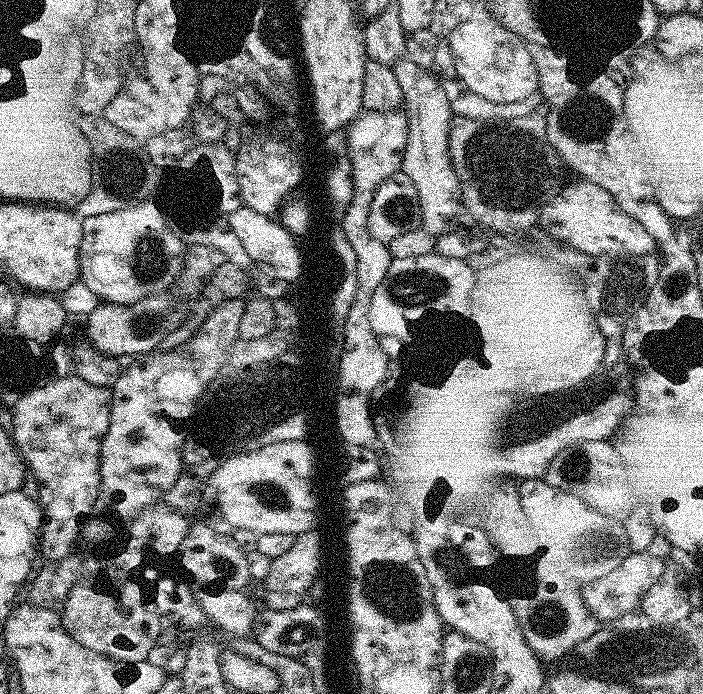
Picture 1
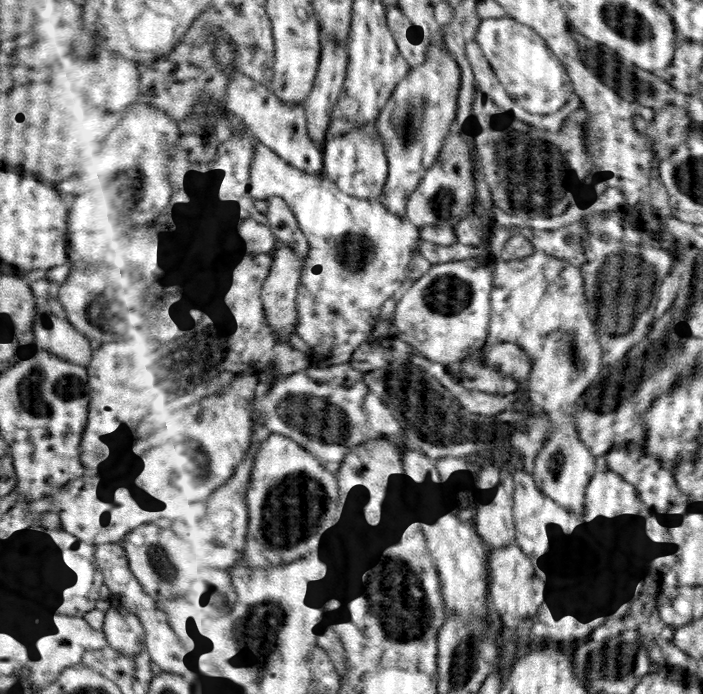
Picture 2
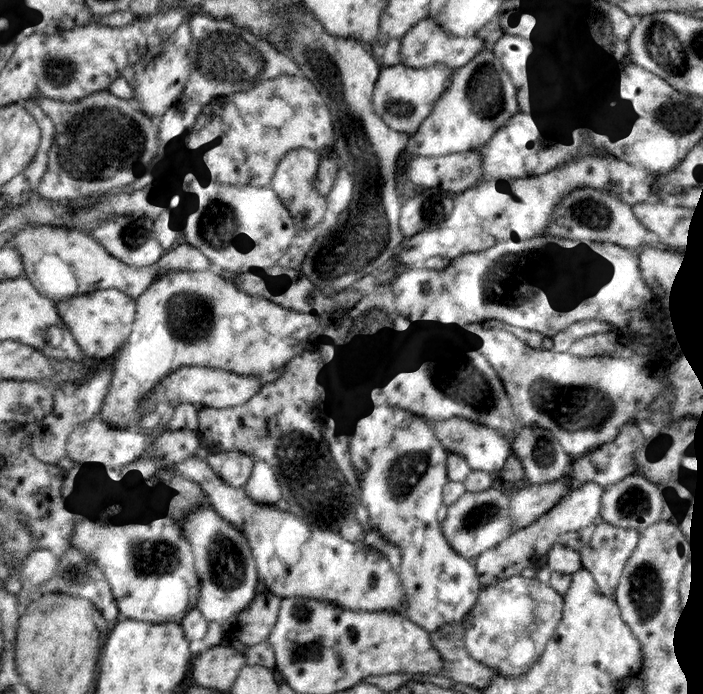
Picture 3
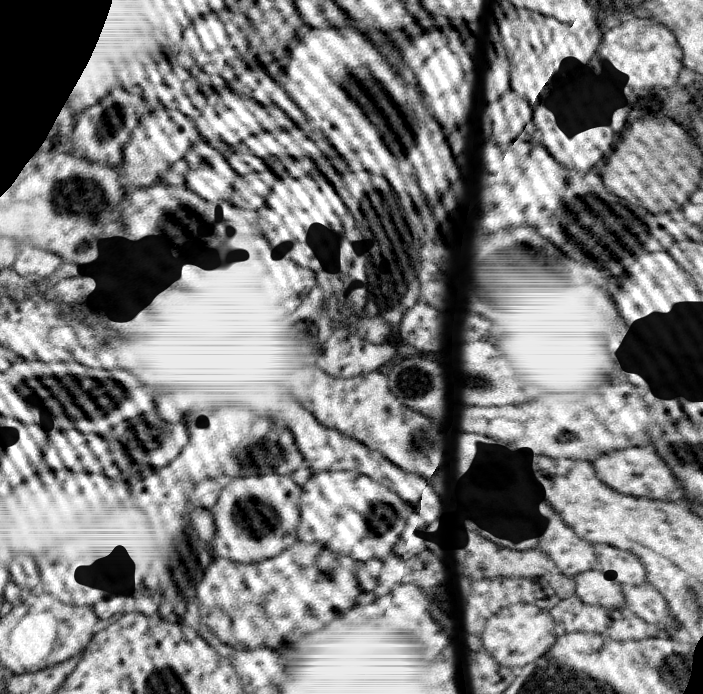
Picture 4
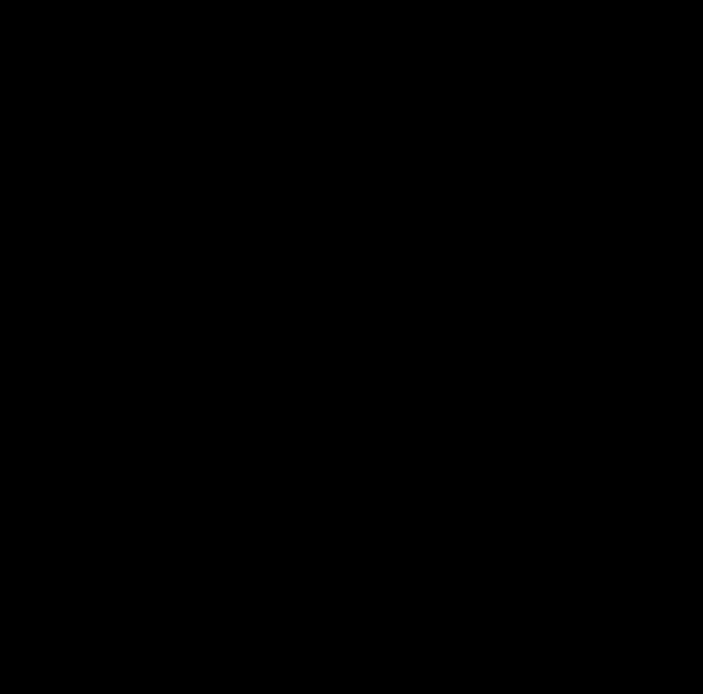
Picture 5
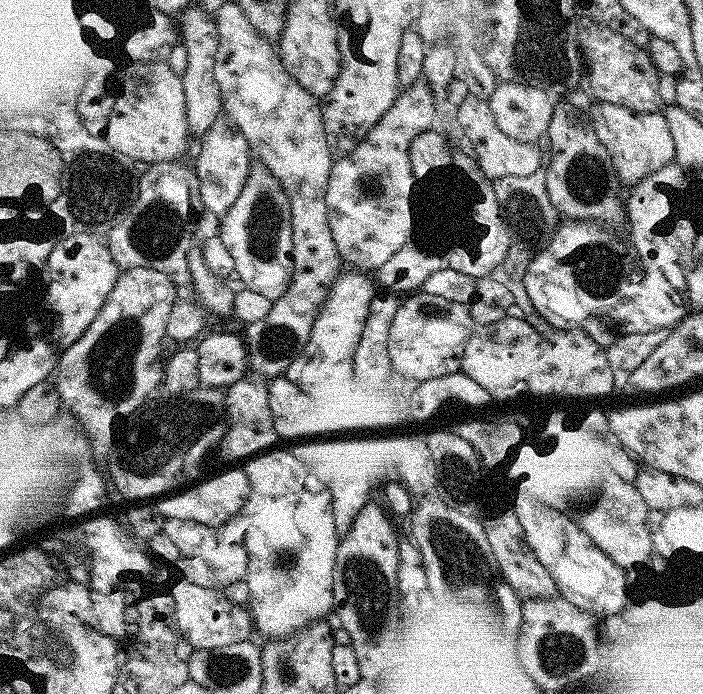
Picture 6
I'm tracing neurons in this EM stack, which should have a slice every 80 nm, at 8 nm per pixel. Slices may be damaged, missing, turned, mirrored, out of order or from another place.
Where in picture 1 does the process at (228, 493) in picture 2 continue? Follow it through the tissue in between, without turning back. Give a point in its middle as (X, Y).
(292, 573)

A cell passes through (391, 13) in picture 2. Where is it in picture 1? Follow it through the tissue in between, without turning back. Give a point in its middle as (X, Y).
(381, 92)

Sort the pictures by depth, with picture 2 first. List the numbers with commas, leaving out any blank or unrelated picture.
2, 3, 1, 4, 6

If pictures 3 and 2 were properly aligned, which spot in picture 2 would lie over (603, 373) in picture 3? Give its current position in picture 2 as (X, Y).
(289, 679)

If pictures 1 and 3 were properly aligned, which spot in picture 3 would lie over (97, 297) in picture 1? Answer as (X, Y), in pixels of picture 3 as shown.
(197, 613)

